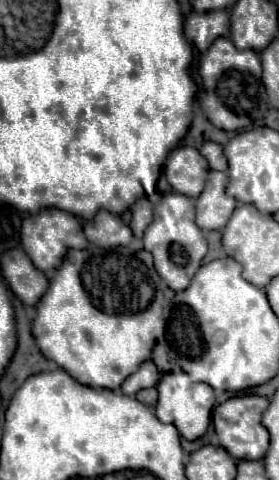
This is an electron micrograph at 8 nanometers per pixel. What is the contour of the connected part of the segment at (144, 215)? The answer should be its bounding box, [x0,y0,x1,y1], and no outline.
[130,199,152,239]

